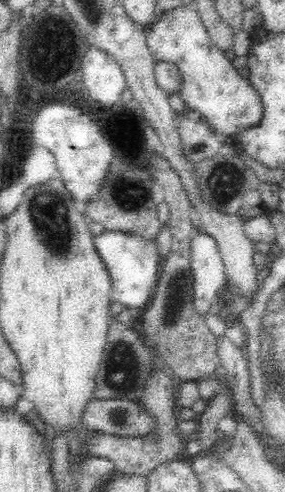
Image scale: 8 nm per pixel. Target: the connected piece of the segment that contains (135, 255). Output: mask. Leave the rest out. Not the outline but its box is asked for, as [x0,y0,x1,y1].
[94,230,161,308]

